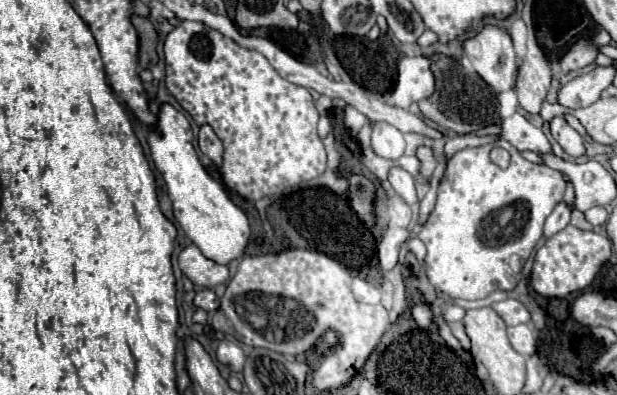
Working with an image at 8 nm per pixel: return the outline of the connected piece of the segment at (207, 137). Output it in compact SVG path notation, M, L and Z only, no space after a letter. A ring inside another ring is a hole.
M203 124L203 126L201 126L197 142L203 154L207 154L215 164L221 164L223 144L221 144L221 140L217 138L217 134L213 132L213 128L211 128L209 124Z

